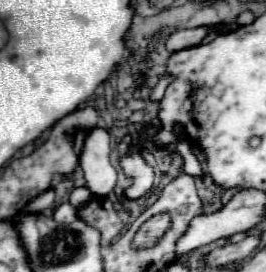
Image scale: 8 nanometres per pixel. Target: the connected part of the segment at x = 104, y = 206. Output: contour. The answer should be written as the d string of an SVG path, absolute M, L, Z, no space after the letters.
M95 196L87 206L83 206L79 210L79 218L85 220L87 224L95 226L97 230L101 230L103 246L109 246L123 230L123 224L121 224L117 212L113 210L113 204L101 196Z

